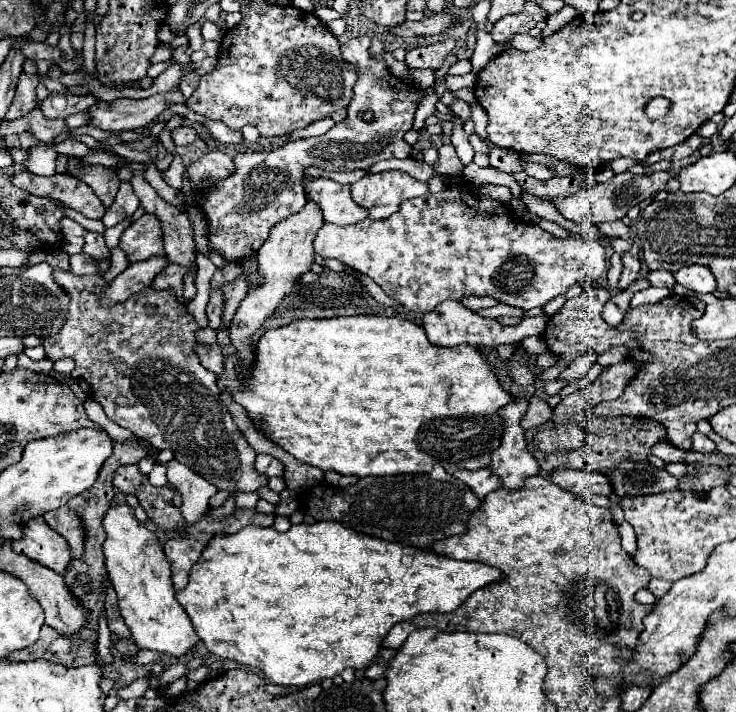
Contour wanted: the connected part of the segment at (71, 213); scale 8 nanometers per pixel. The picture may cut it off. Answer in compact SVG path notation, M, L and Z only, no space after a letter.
M56 202L56 203L65 212L65 216L71 218L74 221L77 221L87 231L93 231L93 232L97 232L104 235L106 230L105 230L104 224L102 223L100 219L99 220L88 219L81 213L76 212L75 210L64 206L62 203L60 202Z

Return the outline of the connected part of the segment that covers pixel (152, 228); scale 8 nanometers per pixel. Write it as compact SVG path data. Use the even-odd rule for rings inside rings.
M144 214L128 226L120 238L120 248L126 252L130 262L148 260L156 254L164 254L162 226L154 214Z

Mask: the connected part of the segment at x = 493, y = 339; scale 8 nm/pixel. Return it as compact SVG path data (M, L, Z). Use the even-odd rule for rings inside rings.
M444 300L442 304L438 304L432 312L424 314L424 330L426 330L426 336L432 344L436 346L458 346L458 344L472 344L474 348L494 348L494 346L500 346L500 344L510 344L510 342L520 342L528 336L534 336L534 334L542 334L544 328L546 328L546 322L548 318L542 314L542 316L536 316L536 318L522 318L522 322L518 326L502 326L498 324L496 320L490 320L490 318L482 318L478 316L476 312L468 310L462 302L456 302L456 300Z

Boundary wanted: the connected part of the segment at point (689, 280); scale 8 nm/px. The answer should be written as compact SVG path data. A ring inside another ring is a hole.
M692 264L692 266L676 270L674 278L678 284L682 284L684 288L688 288L696 294L710 294L716 288L716 280L714 280L710 268L700 266L700 264Z

